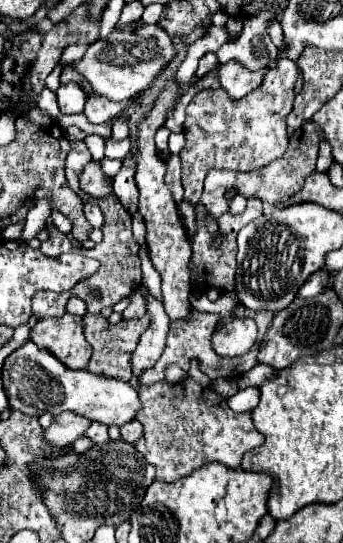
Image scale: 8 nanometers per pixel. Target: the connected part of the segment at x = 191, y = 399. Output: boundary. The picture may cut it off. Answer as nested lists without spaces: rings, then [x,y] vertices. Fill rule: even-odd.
[[[190,377],[180,383],[158,381],[154,385],[140,385],[138,397],[142,407],[136,419],[144,425],[144,435],[134,447],[156,467],[158,481],[172,483],[212,461],[220,461],[234,469],[240,465],[246,451],[264,441],[262,433],[254,429],[250,413],[234,413],[222,395]]]

